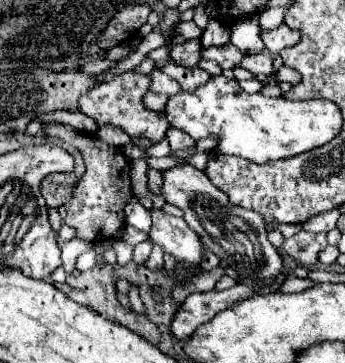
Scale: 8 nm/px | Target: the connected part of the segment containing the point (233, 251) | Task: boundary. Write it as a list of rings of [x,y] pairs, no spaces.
[[[191,164],[163,172],[163,180],[165,182],[161,192],[165,200],[183,210],[183,218],[189,228],[199,232],[199,236],[203,236],[203,244],[207,244],[213,254],[217,254],[229,268],[233,268],[239,278],[251,280],[253,284],[265,284],[281,272],[281,256],[269,242],[269,232],[265,228],[267,224],[259,212],[235,206],[229,196],[225,196],[225,192],[211,184],[205,172],[193,168]]]

